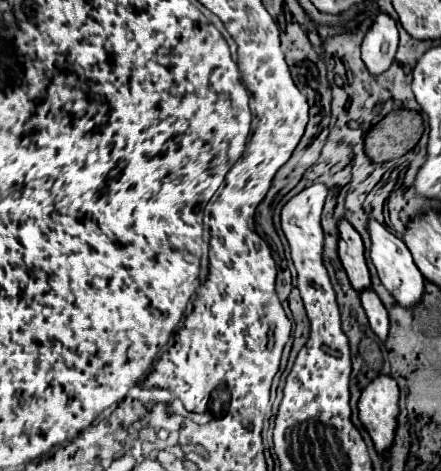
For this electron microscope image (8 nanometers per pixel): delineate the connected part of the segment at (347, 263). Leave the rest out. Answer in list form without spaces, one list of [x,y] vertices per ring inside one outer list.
[[[344,218],[338,222],[338,232],[340,232],[340,240],[338,240],[340,262],[348,274],[354,290],[360,292],[362,288],[370,286],[370,274],[368,274],[368,266],[366,266],[366,258],[364,258],[362,238],[354,230],[354,226]]]

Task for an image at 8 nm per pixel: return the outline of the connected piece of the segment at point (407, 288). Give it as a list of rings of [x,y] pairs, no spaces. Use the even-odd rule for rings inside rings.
[[[370,218],[370,222],[368,222],[368,234],[370,234],[370,242],[372,242],[370,258],[372,258],[372,264],[378,270],[378,276],[382,280],[382,284],[386,286],[386,290],[402,306],[418,304],[418,296],[422,296],[422,288],[424,288],[424,278],[422,278],[422,272],[418,270],[418,266],[414,264],[414,260],[410,256],[410,250],[404,246],[404,242],[400,238],[396,238],[392,232],[388,232],[374,218]]]

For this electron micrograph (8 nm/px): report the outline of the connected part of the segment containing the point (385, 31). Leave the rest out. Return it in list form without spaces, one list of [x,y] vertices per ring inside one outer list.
[[[378,12],[372,20],[370,30],[362,42],[362,62],[370,74],[382,74],[392,66],[398,48],[396,20],[384,12]]]

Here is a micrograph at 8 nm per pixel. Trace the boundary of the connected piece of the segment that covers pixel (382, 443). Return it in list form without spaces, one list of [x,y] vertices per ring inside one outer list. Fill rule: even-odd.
[[[378,376],[362,388],[358,400],[358,418],[380,454],[390,448],[396,434],[398,394],[400,392],[394,378]]]

